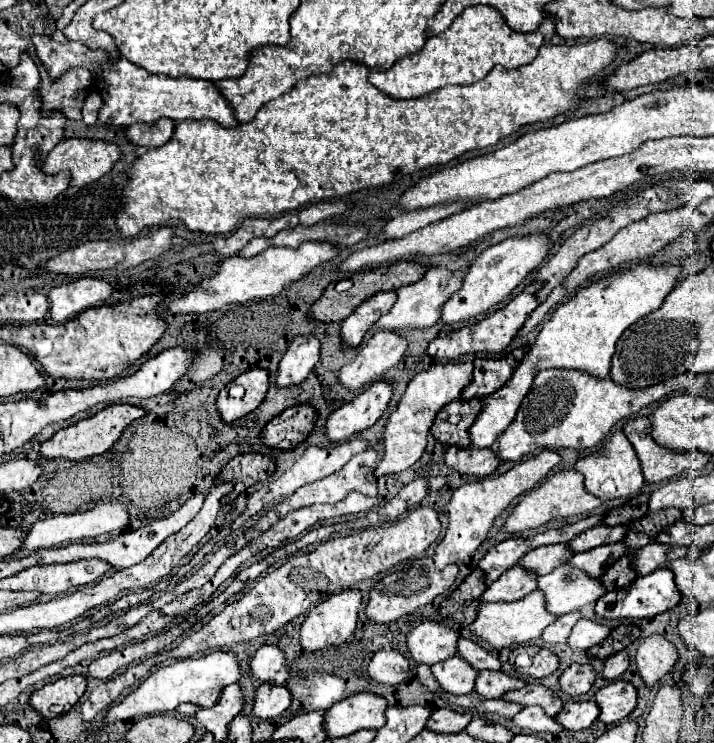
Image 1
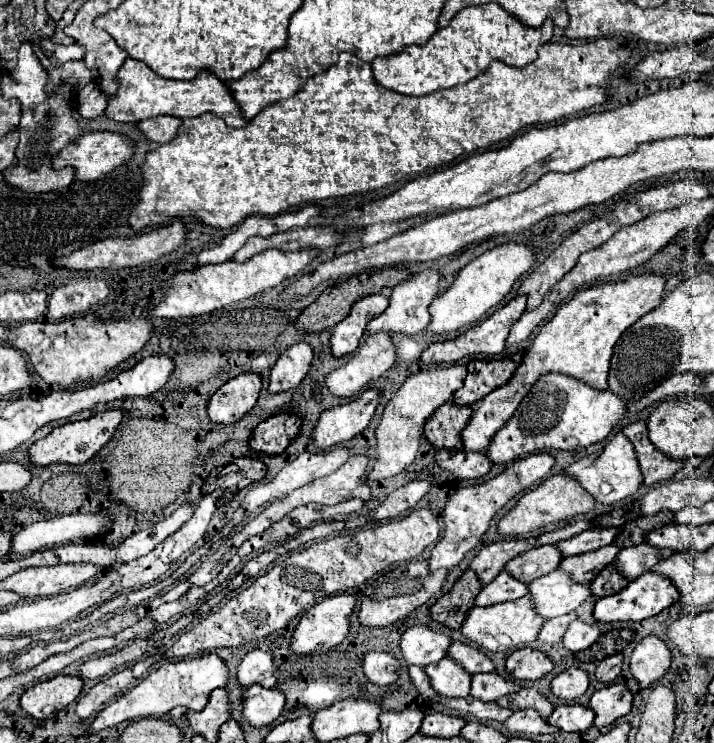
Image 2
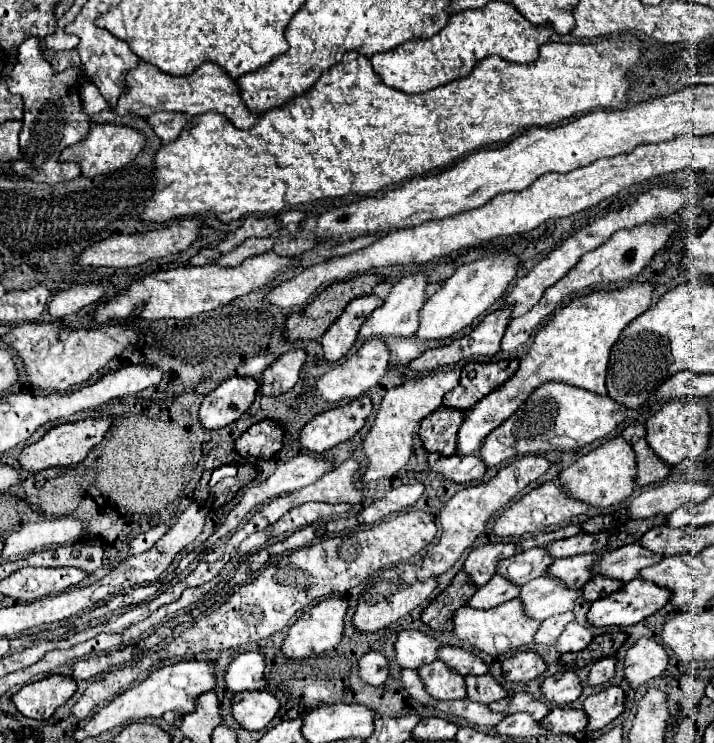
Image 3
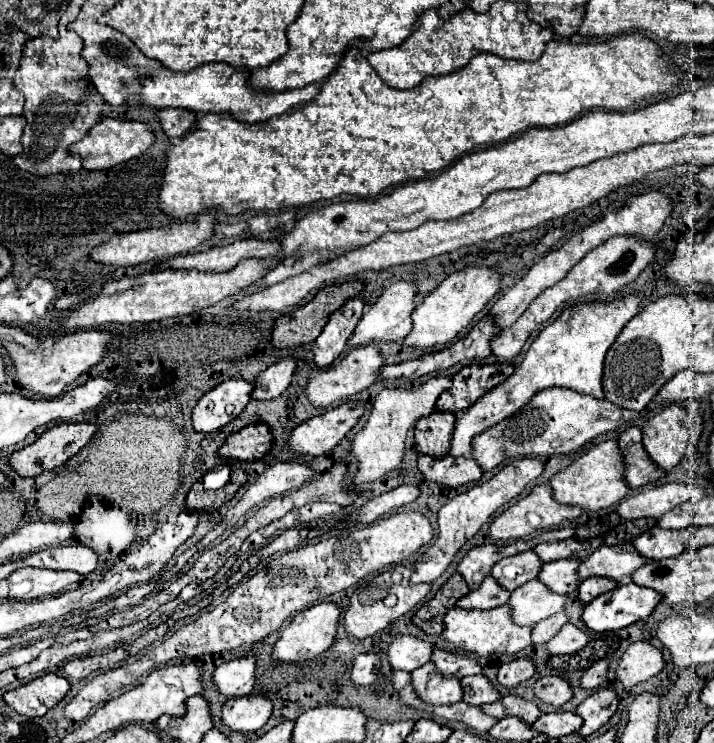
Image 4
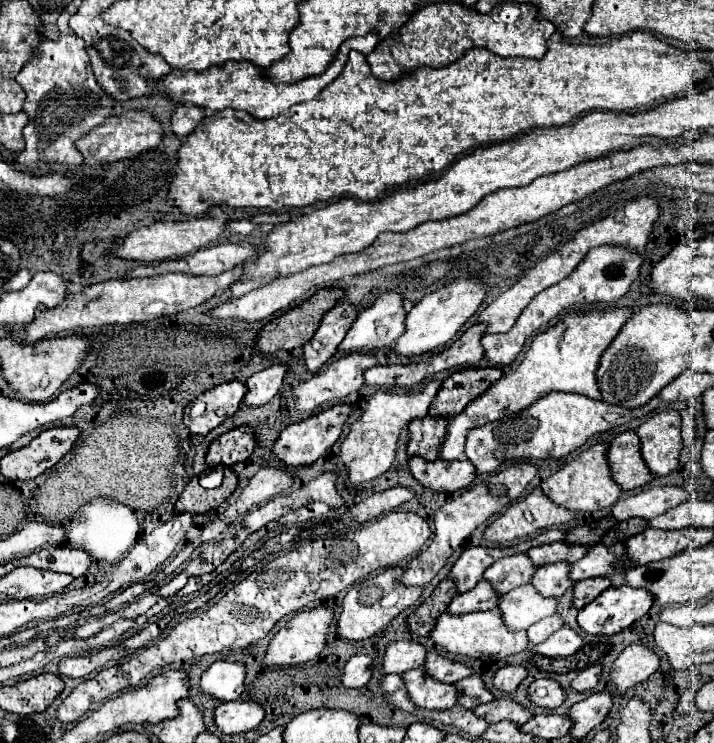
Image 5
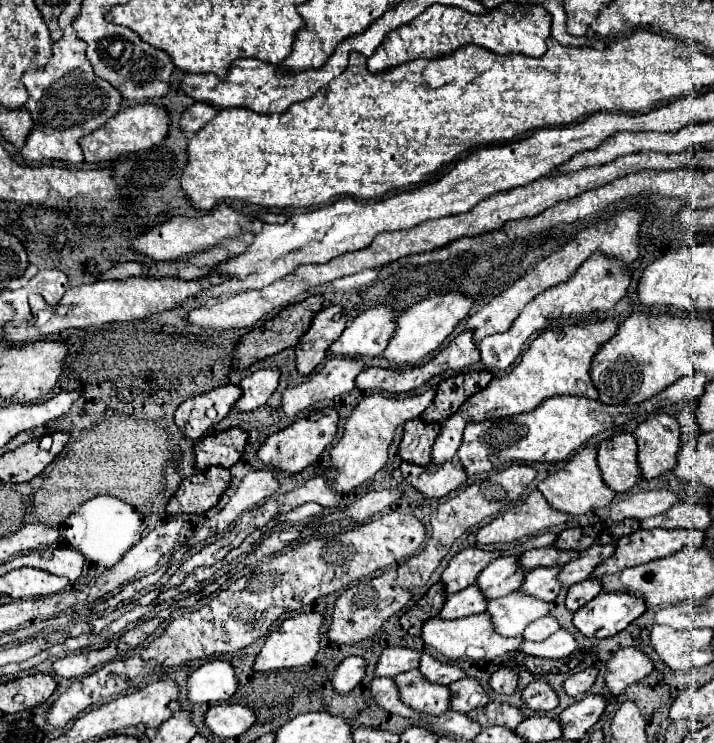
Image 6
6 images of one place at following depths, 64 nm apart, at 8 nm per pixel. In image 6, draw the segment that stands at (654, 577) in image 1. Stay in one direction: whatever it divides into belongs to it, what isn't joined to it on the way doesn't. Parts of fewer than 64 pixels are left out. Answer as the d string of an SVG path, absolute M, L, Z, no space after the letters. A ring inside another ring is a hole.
M604 592L574 614L574 624L584 636L610 638L644 614L644 598L632 592Z

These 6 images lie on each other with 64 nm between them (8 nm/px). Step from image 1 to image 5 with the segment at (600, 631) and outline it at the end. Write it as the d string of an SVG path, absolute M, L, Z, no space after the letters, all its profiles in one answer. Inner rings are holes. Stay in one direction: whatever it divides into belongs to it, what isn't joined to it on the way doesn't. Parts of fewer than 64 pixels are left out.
M562 626L558 632L554 632L546 642L532 646L532 652L542 654L542 656L572 656L574 652L578 652L584 646L584 640L578 636L578 632L574 632L570 626Z

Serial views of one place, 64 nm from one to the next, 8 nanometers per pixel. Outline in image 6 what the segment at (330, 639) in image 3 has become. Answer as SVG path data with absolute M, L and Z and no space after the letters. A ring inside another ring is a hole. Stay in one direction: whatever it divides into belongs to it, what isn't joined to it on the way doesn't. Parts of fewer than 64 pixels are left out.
M308 612L308 614L296 614L292 618L286 618L282 624L278 624L266 638L266 644L262 646L254 670L256 672L268 672L268 670L278 670L278 668L294 668L308 664L318 648L320 648L320 626L324 622L324 616L320 612Z

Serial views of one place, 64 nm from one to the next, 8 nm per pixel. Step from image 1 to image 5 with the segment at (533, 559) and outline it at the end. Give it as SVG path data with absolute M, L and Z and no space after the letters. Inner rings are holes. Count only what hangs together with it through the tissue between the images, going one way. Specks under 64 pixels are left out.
M514 554L494 562L486 572L484 580L488 580L496 592L506 594L522 584L528 584L534 576L536 566L528 558L528 554Z

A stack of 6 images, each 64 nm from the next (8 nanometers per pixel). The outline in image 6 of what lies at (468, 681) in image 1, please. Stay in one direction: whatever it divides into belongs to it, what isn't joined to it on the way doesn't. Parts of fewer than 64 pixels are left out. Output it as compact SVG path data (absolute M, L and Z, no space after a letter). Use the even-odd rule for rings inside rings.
M408 670L396 676L396 686L400 690L400 698L404 704L418 712L428 714L444 714L450 704L448 686L430 684L420 676L420 670Z

